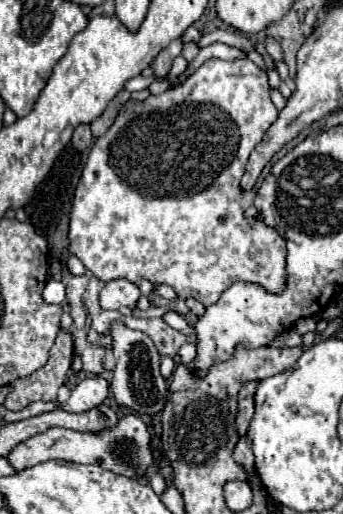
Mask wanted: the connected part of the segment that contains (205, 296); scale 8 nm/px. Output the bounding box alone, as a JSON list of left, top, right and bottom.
[69,59,287,307]

